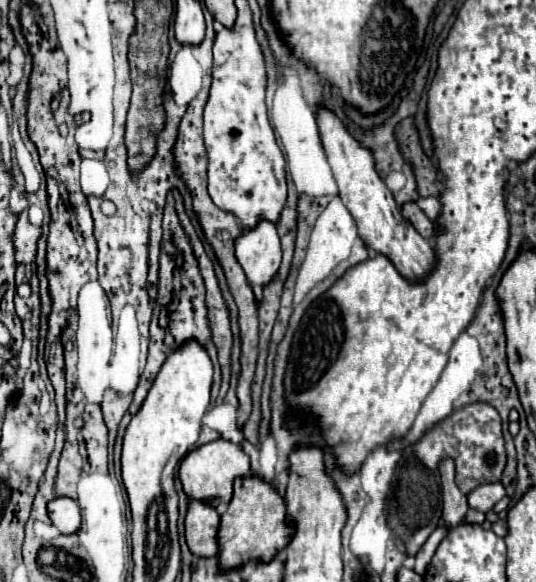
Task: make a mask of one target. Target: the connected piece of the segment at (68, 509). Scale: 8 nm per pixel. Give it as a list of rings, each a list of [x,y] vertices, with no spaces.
[[[55,498],[47,506],[51,522],[59,528],[61,534],[75,534],[81,526],[81,510],[71,498]]]

